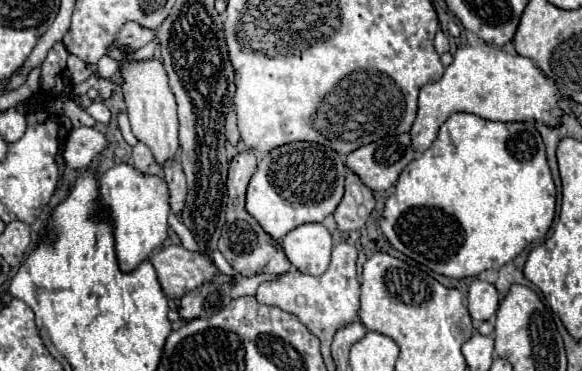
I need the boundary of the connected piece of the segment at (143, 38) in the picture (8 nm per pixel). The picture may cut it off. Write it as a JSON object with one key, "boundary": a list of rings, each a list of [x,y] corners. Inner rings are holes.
{"boundary":[[[127,22],[127,24],[121,28],[117,40],[113,42],[113,48],[111,48],[109,56],[115,58],[115,60],[121,60],[125,48],[135,48],[135,50],[139,50],[139,48],[143,48],[145,44],[149,44],[153,38],[155,38],[155,32],[153,32],[153,30],[147,30],[147,28],[139,26],[139,24]]]}

